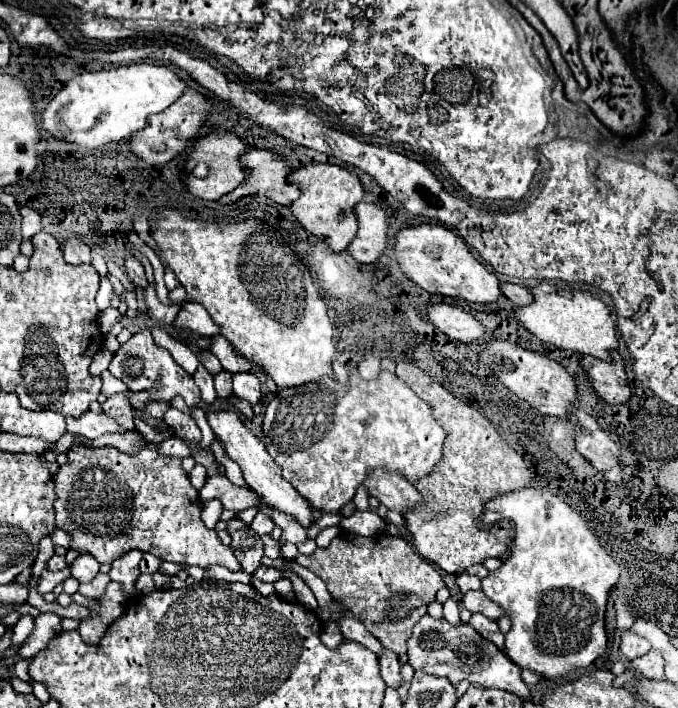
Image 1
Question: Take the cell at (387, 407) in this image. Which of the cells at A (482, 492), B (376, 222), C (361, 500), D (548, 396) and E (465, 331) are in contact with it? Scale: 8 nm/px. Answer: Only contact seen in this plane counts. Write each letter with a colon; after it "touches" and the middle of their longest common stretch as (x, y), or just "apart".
A: touches (434, 419)
B: apart
C: touches (355, 491)
D: apart
E: apart

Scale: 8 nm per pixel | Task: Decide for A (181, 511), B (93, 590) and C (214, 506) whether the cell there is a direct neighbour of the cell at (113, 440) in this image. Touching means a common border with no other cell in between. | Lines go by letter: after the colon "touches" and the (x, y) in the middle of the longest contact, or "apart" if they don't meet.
A: touches (112, 447)
B: apart
C: apart

